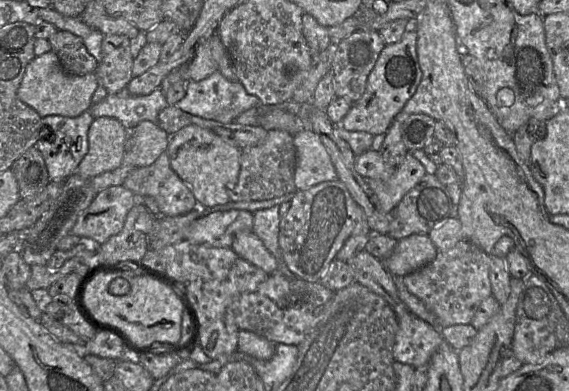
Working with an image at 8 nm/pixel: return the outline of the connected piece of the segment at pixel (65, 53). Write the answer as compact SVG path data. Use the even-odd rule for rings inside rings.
M58 30L48 40L67 73L76 76L96 73L99 63L88 52L82 38L68 31Z

